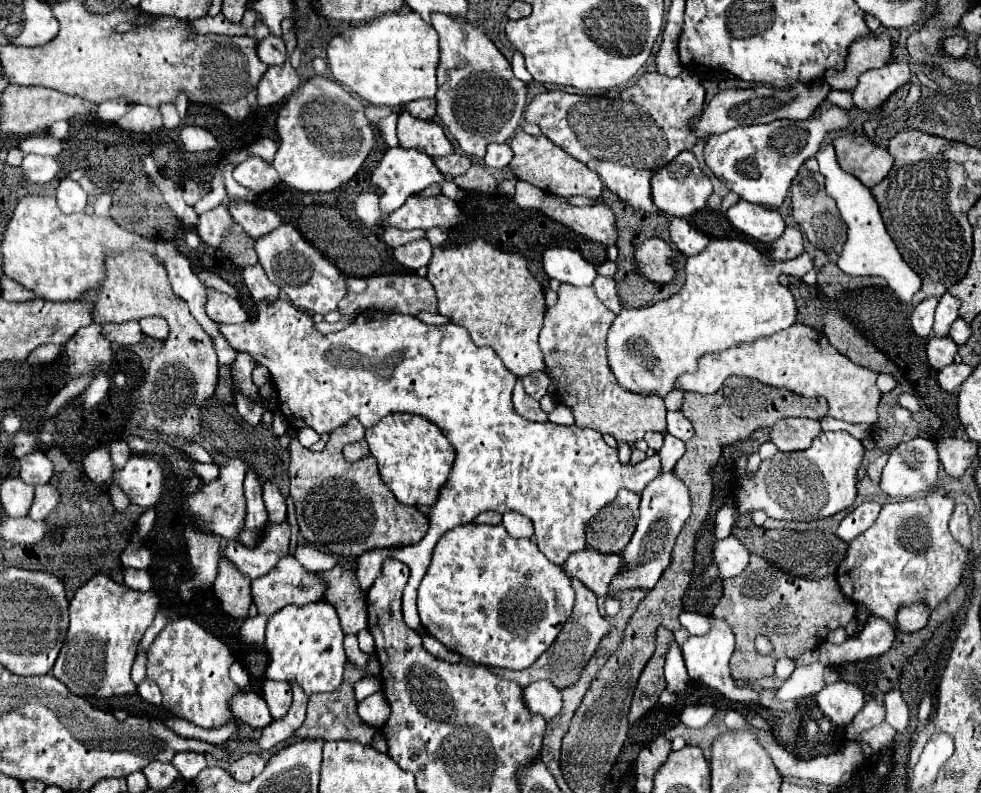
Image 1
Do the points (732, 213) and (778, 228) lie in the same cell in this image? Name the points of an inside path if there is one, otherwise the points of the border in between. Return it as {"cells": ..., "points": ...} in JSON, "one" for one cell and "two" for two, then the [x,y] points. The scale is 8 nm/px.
{"cells":"one","points":[[777,225]]}

